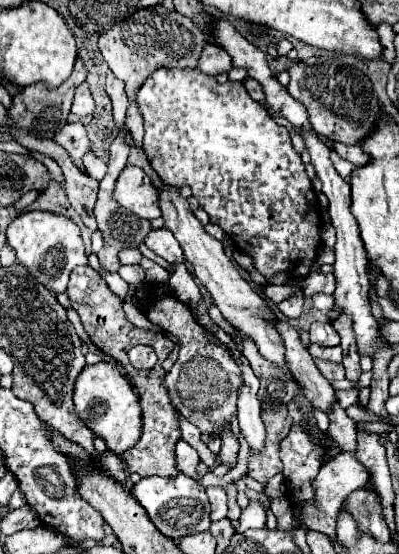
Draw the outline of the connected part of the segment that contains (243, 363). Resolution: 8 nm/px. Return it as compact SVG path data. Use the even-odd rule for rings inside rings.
M229 342L227 344L229 352L233 354L237 366L241 368L243 372L243 388L241 388L241 394L239 394L239 400L237 400L237 418L239 418L239 426L243 430L243 436L249 444L249 450L259 454L265 446L265 438L267 438L267 432L265 432L265 424L261 420L261 404L257 400L257 390L259 390L259 380L257 376L253 374L247 358L237 352L235 344Z

